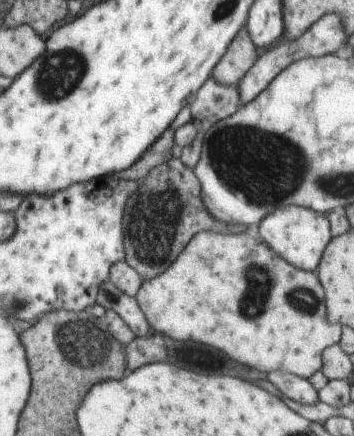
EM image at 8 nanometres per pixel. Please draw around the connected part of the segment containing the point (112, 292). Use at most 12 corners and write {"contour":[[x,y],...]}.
{"contour":[[107,280],[96,303],[115,311],[136,337],[152,333],[136,297]]}

